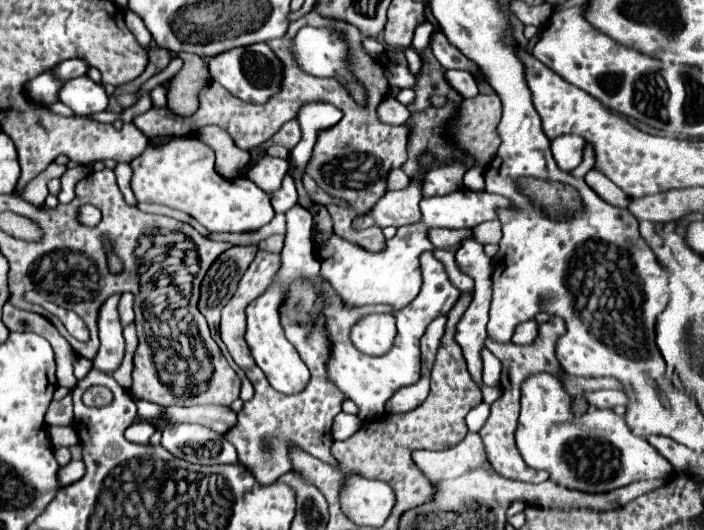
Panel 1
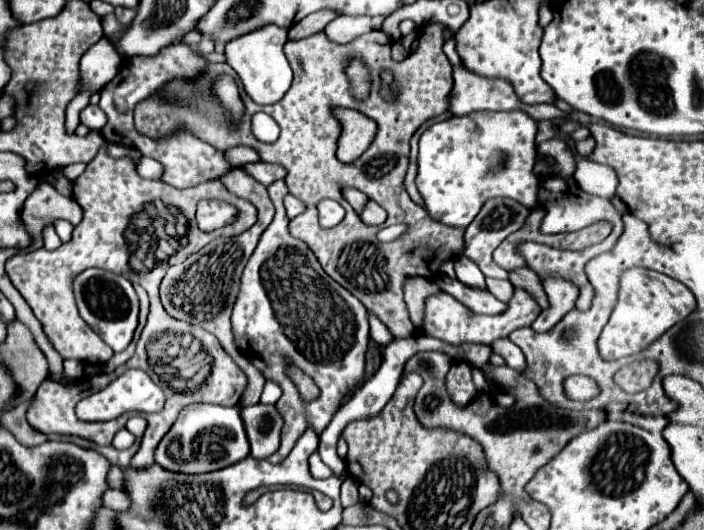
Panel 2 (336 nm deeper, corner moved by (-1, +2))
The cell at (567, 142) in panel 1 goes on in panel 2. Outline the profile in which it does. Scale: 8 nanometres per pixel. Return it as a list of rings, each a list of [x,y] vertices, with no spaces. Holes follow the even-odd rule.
[[[577,156],[577,170],[575,170],[575,182],[581,190],[593,196],[601,198],[613,198],[617,184],[615,184],[615,170],[605,164],[589,162],[581,156]]]

